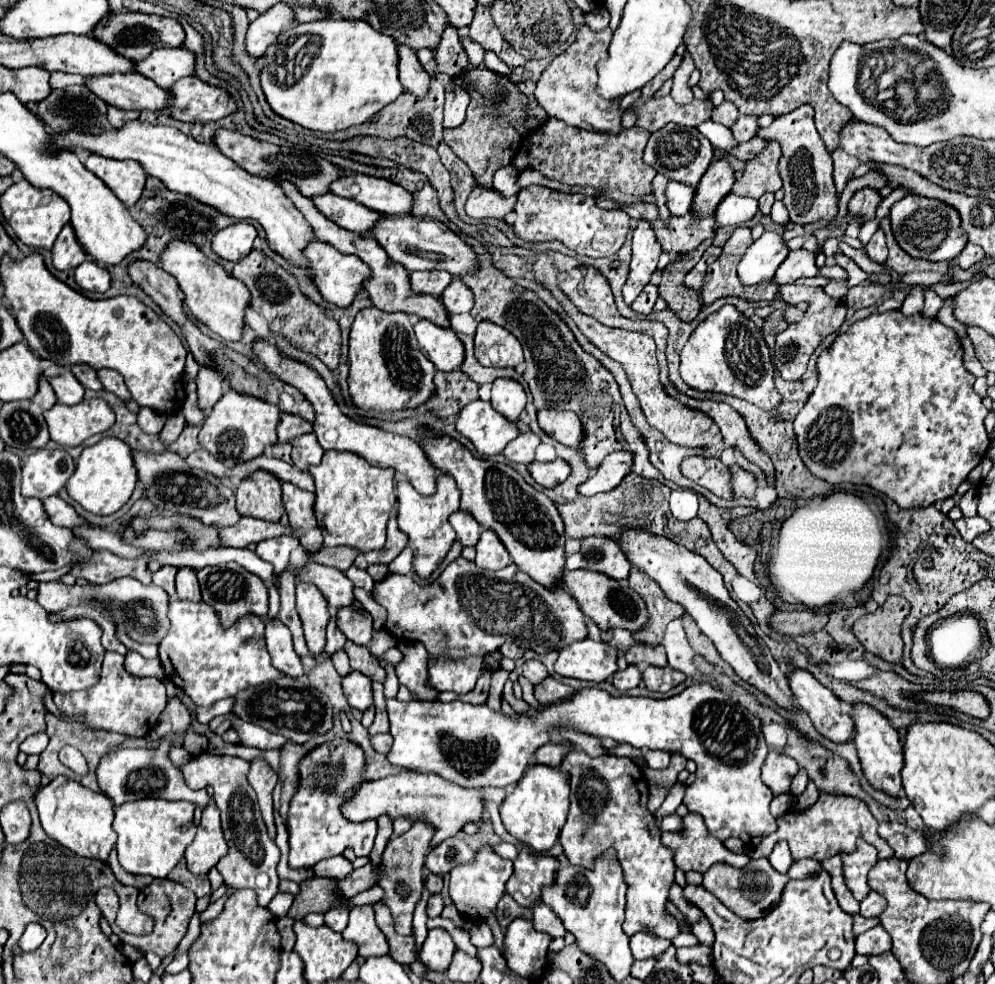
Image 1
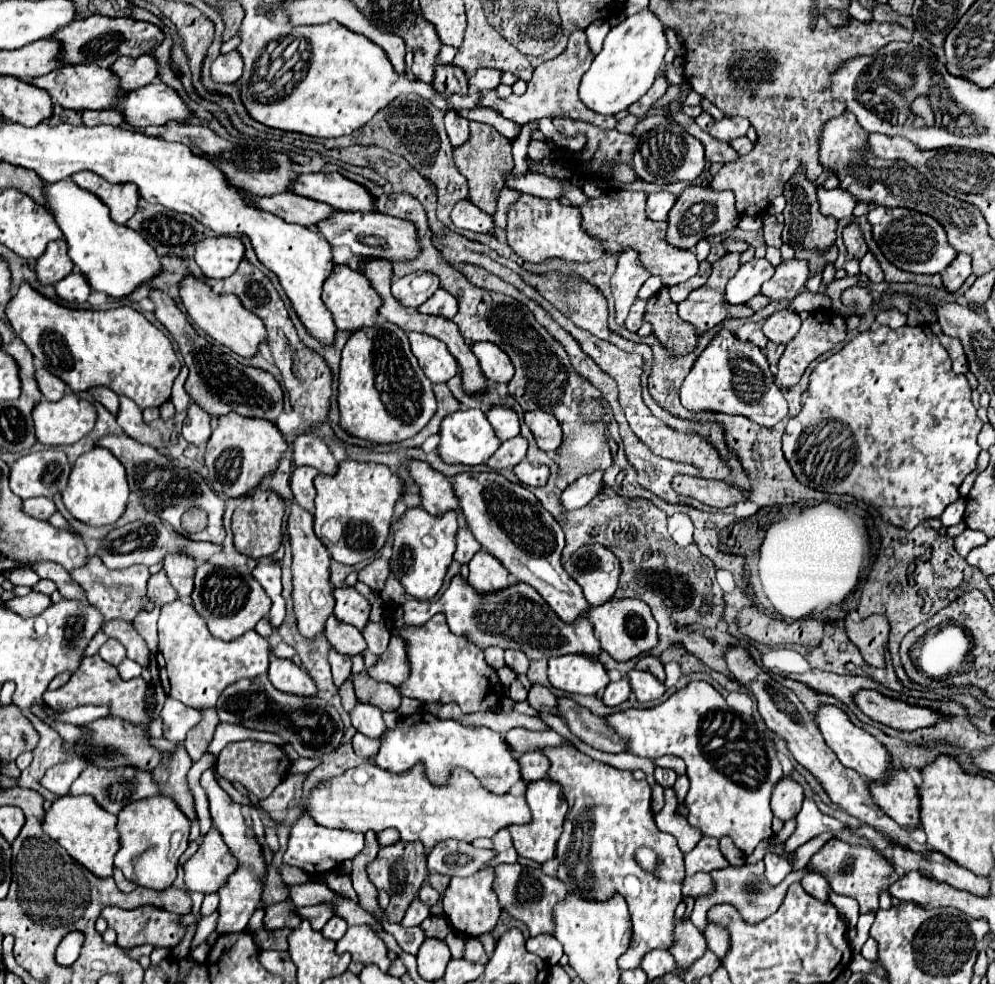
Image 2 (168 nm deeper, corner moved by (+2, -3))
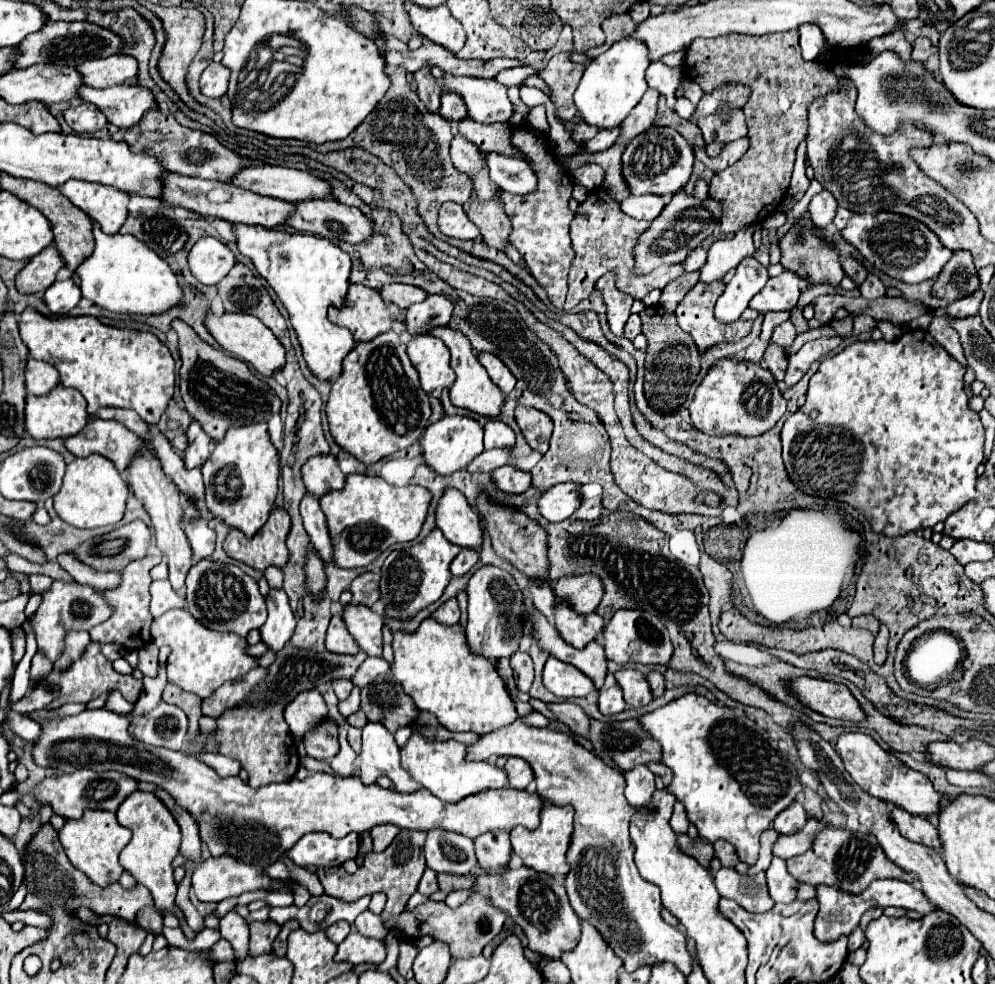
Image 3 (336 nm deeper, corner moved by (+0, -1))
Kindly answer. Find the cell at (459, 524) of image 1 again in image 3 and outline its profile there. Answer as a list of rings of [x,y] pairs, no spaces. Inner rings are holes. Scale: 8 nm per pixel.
[[[462,549],[452,561],[450,571],[452,575],[462,575],[462,573],[468,573],[476,563],[478,563],[478,553],[474,549]]]

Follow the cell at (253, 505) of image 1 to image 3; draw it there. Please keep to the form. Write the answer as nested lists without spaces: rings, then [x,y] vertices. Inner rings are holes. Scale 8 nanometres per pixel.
[[[274,507],[270,511],[268,521],[256,533],[256,537],[244,537],[240,529],[230,529],[224,551],[258,571],[264,571],[270,565],[284,567],[288,561],[288,549],[286,549],[286,535],[290,531],[290,517],[282,507]]]

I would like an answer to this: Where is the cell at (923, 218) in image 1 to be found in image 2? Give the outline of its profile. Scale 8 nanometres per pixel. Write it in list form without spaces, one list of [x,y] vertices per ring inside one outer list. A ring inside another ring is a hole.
[[[874,207],[868,213],[868,223],[872,225],[872,237],[878,243],[884,257],[902,271],[920,273],[920,275],[942,273],[956,257],[956,251],[954,247],[948,245],[946,233],[940,227],[940,223],[918,211]]]

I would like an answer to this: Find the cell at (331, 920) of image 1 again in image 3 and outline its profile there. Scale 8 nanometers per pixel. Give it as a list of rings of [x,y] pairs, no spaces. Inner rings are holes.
[[[338,921],[338,923],[334,923],[332,927],[328,927],[326,929],[326,935],[328,935],[328,939],[332,941],[332,943],[342,943],[344,939],[346,939],[346,935],[352,931],[352,925],[348,923],[348,921]]]

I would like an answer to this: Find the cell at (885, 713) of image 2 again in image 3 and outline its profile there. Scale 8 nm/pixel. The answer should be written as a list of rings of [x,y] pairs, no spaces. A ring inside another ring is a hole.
[[[798,677],[790,683],[790,687],[804,705],[824,713],[826,717],[846,719],[854,723],[866,721],[864,709],[844,683],[814,677]]]

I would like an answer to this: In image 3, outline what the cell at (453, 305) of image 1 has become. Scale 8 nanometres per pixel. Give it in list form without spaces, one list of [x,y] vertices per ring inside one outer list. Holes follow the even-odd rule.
[[[428,295],[422,303],[414,303],[408,307],[406,313],[406,331],[410,335],[420,335],[426,333],[426,327],[436,327],[436,325],[448,325],[452,317],[452,301],[440,295]]]

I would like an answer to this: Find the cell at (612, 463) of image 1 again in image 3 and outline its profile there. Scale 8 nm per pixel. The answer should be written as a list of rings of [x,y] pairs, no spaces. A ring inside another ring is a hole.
[[[560,483],[554,485],[552,489],[548,489],[540,499],[538,499],[538,507],[540,513],[548,519],[548,521],[564,521],[568,519],[582,503],[582,497],[578,493],[580,485],[572,485],[572,483]]]

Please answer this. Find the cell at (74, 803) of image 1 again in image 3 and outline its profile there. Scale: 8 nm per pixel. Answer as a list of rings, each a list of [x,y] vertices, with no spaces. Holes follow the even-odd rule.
[[[86,809],[84,817],[76,821],[64,821],[64,827],[60,829],[58,837],[60,843],[72,861],[72,865],[80,871],[84,871],[96,885],[106,887],[110,883],[116,883],[122,875],[122,865],[118,863],[120,851],[128,845],[132,831],[126,829],[116,821],[114,813],[100,811],[100,809]]]

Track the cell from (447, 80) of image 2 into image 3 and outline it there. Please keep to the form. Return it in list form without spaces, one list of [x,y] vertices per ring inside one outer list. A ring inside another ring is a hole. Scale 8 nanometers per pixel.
[[[442,93],[440,115],[450,119],[450,121],[464,119],[466,117],[466,105],[464,105],[464,101],[460,101],[460,97],[456,97],[456,93]]]

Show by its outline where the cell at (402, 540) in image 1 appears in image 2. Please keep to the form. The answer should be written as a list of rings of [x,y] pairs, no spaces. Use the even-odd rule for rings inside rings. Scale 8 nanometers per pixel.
[[[374,559],[370,565],[366,565],[362,571],[358,571],[358,581],[366,583],[372,589],[372,593],[380,593],[384,589],[388,575],[390,575],[388,561]]]

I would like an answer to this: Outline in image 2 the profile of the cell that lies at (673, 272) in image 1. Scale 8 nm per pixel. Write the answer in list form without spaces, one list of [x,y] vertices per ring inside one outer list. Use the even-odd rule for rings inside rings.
[[[666,287],[648,299],[644,321],[652,325],[652,335],[656,335],[656,339],[668,349],[672,357],[682,357],[694,351],[698,341],[694,327],[678,317],[676,305],[670,303]]]

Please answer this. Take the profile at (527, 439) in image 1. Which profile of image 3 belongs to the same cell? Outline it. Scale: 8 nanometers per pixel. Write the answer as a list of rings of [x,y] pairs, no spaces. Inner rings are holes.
[[[508,447],[508,449],[490,449],[490,451],[480,453],[480,455],[478,455],[466,469],[468,469],[470,473],[474,473],[474,471],[492,473],[494,469],[506,465],[510,455],[512,455],[512,447]]]

